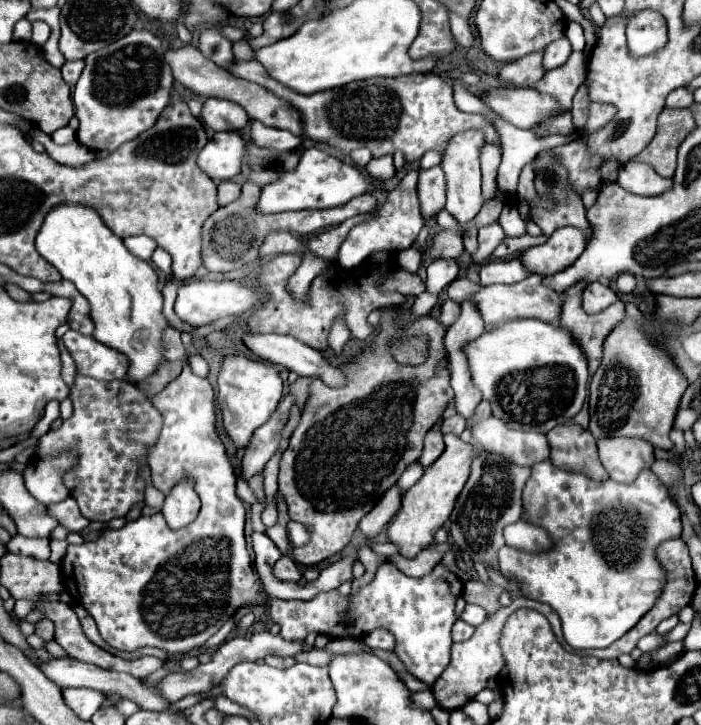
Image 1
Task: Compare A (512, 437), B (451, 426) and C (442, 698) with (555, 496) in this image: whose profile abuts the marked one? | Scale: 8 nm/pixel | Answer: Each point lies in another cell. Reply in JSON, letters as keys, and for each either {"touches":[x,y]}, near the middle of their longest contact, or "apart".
{"A":{"touches":[539,461]},"B":"apart","C":{"touches":[553,610]}}

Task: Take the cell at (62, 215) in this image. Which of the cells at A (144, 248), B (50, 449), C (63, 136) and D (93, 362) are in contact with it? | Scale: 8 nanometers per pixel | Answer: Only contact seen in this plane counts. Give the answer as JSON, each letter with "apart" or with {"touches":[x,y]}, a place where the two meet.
{"A":{"touches":[132,253]},"B":{"touches":[133,384]},"C":"apart","D":{"touches":[116,351]}}

